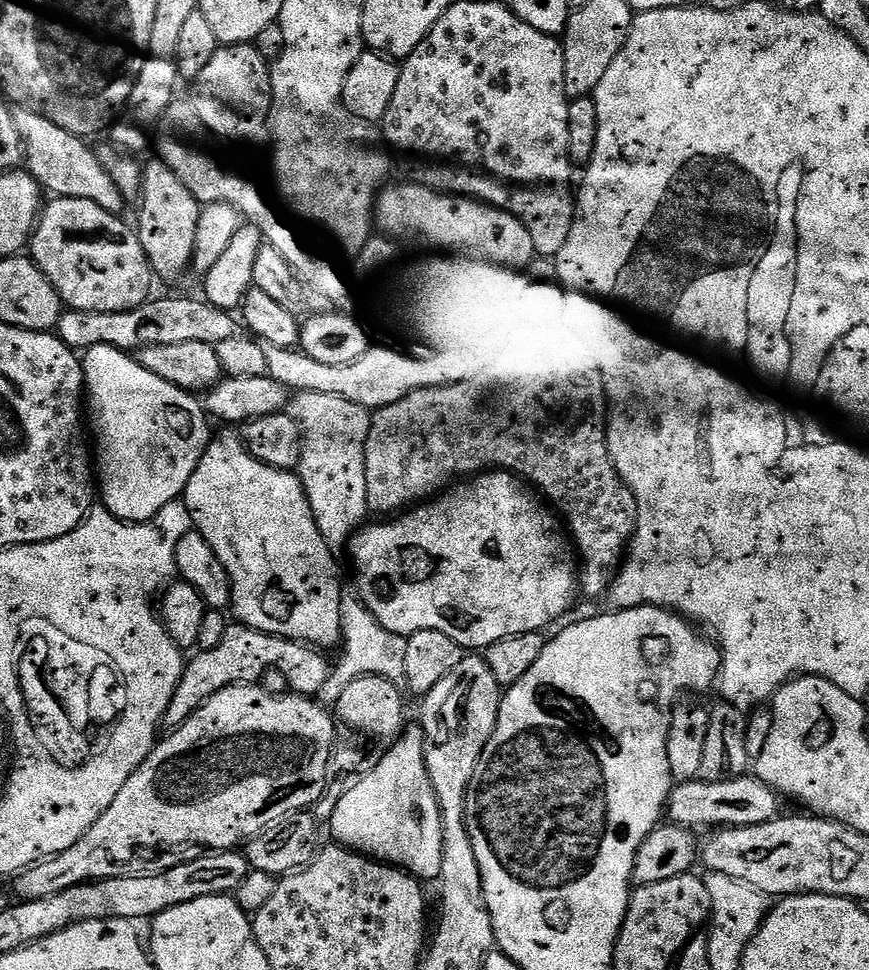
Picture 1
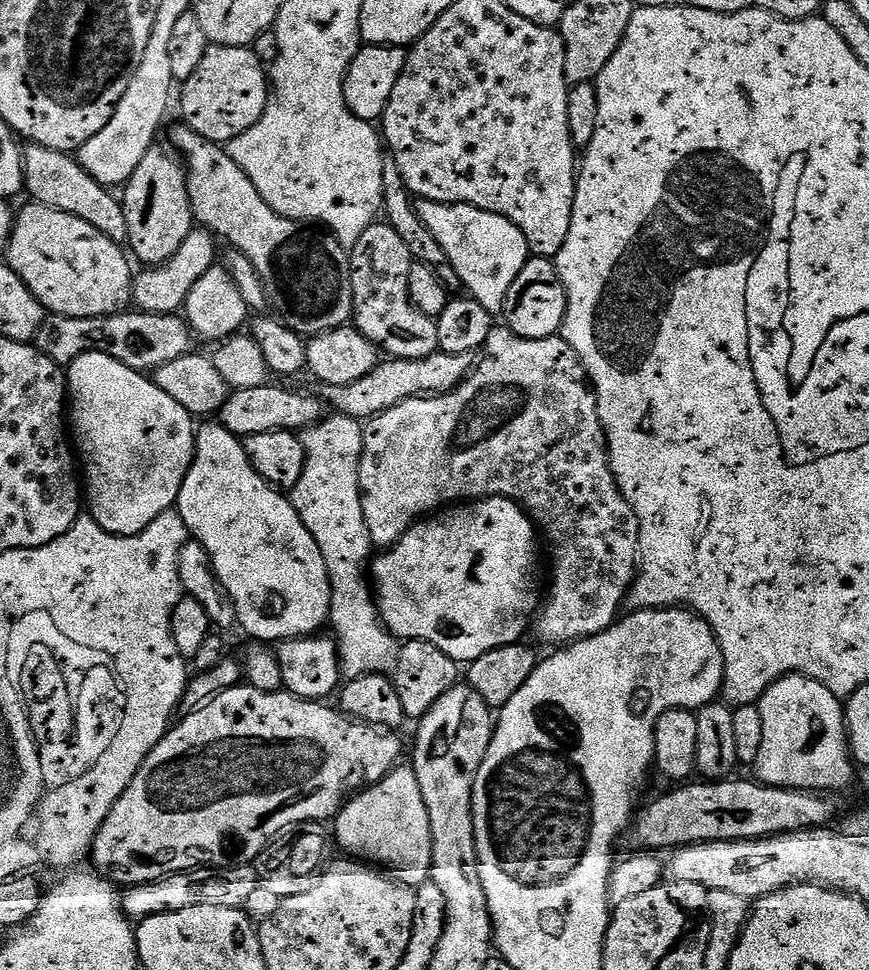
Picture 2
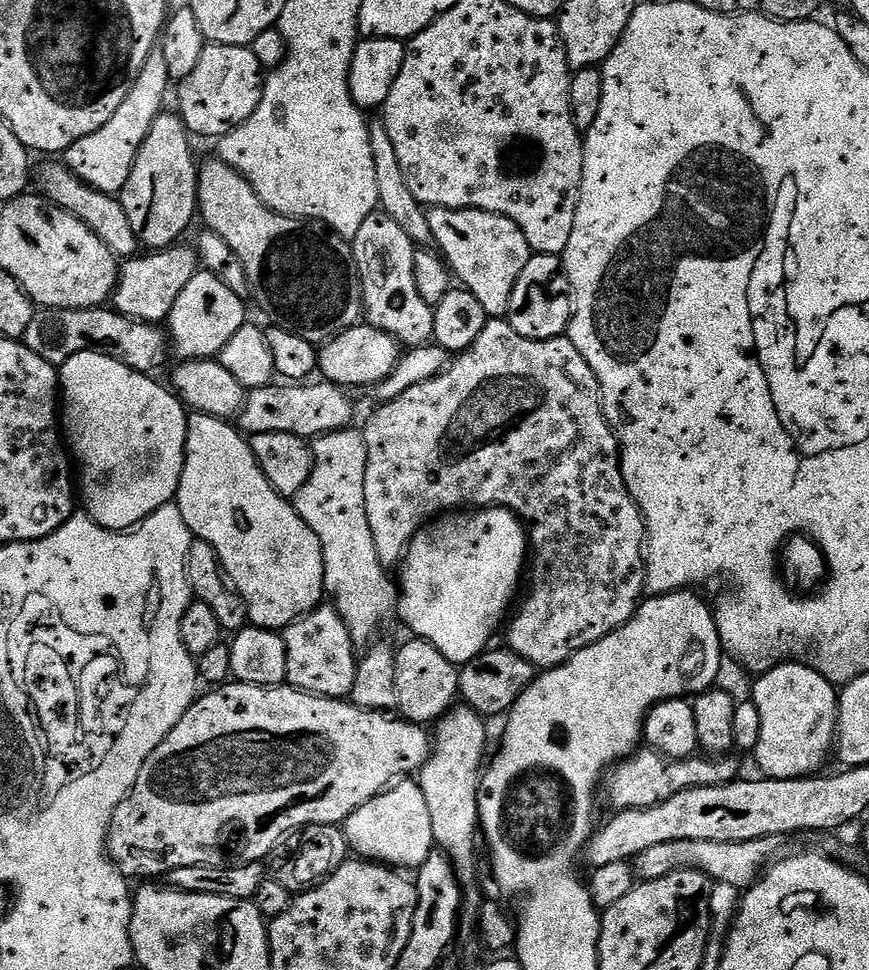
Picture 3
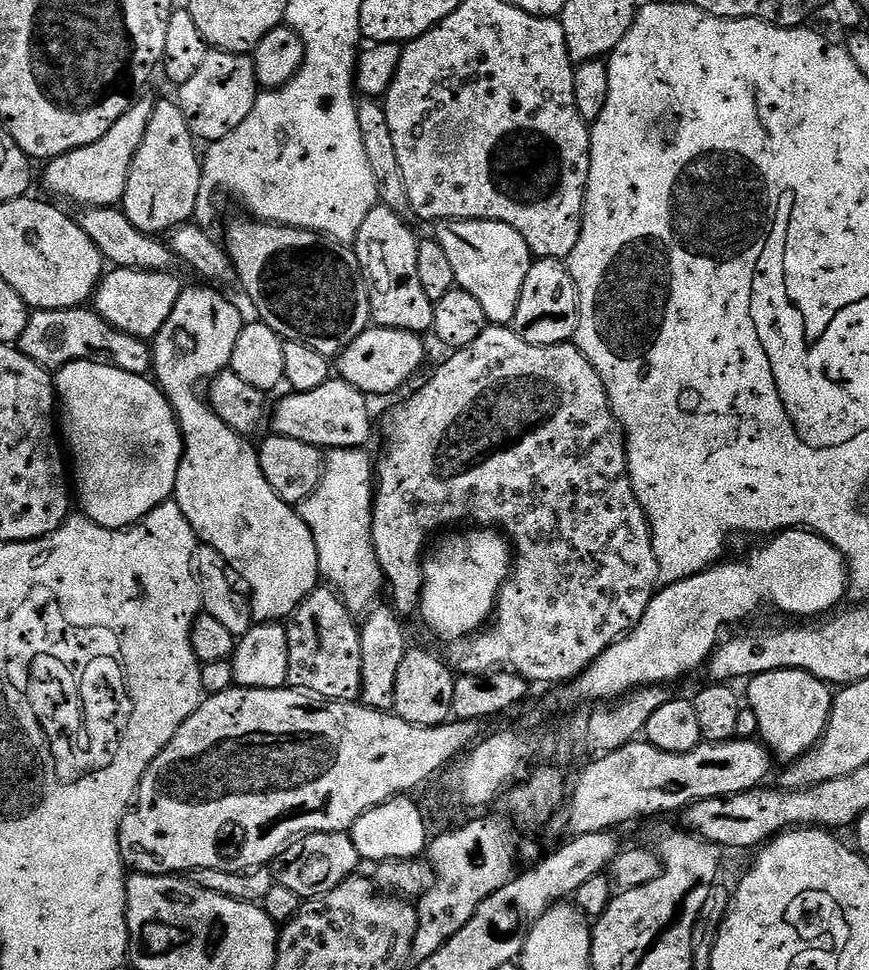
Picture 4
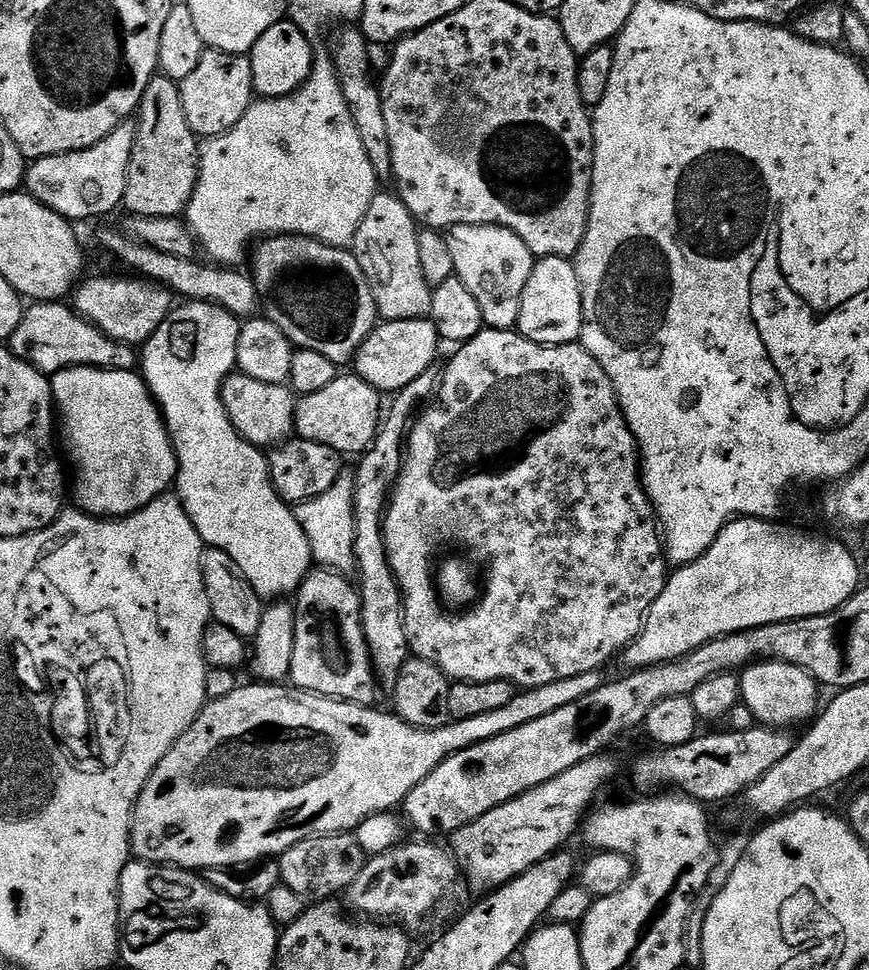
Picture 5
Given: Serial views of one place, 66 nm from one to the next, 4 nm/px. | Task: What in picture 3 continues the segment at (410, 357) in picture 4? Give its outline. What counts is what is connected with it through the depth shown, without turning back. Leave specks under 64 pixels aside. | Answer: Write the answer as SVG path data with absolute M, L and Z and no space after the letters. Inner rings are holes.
M361 322L319 349L318 372L327 383L335 384L345 390L368 388L371 384L372 387L379 386L394 371L401 357L402 348L396 343L396 339L376 328L371 328L366 322Z

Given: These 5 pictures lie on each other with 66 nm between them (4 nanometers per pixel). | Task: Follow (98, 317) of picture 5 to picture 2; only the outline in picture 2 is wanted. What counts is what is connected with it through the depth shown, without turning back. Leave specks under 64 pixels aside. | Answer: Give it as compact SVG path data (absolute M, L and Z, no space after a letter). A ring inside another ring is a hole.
M203 226L193 227L192 233L182 242L178 254L174 254L163 266L152 266L135 277L132 285L132 304L141 312L156 312L158 315L171 316L183 309L194 282L202 278L217 263L216 244L213 233Z

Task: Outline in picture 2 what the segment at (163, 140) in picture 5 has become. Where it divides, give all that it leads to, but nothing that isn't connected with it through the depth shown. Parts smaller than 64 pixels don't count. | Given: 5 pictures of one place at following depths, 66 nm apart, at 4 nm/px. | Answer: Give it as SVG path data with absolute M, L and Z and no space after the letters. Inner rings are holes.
M154 146L150 149L146 158L138 162L138 170L134 170L134 174L122 188L122 203L128 227L126 244L131 255L135 259L137 256L144 266L163 265L174 254L178 254L182 242L186 242L194 227L186 169L183 163L165 148Z

